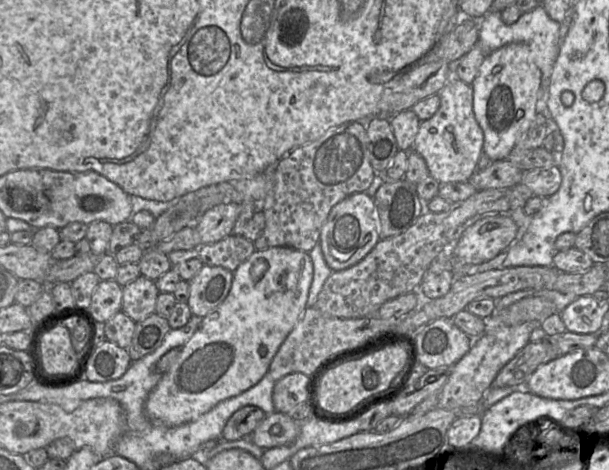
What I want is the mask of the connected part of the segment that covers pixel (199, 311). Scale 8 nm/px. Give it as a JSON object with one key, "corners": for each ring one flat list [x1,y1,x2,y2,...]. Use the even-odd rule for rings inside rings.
{"corners":[[204,265,190,280,188,305,192,315,205,317,227,296,233,272,219,266]]}

